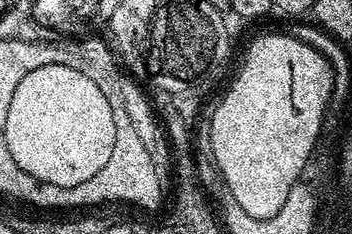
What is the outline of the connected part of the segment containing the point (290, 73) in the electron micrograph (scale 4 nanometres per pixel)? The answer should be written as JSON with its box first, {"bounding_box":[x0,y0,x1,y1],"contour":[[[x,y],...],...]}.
{"bounding_box":[208,33,333,216],"contour":[[[293,33],[286,34],[266,34],[263,38],[258,38],[246,50],[246,59],[242,62],[242,67],[238,70],[238,79],[230,86],[230,91],[222,98],[222,103],[214,110],[214,115],[210,118],[210,147],[208,153],[222,173],[222,178],[226,181],[226,187],[232,192],[236,204],[248,212],[248,216],[273,214],[278,206],[282,207],[282,200],[286,197],[286,190],[290,187],[290,182],[294,181],[294,175],[298,174],[299,166],[306,166],[309,162],[310,154],[314,152],[310,147],[314,139],[315,132],[320,134],[322,131],[322,121],[325,118],[325,110],[329,108],[329,100],[333,94],[332,68],[316,48],[308,48],[300,40],[296,40]]]}

